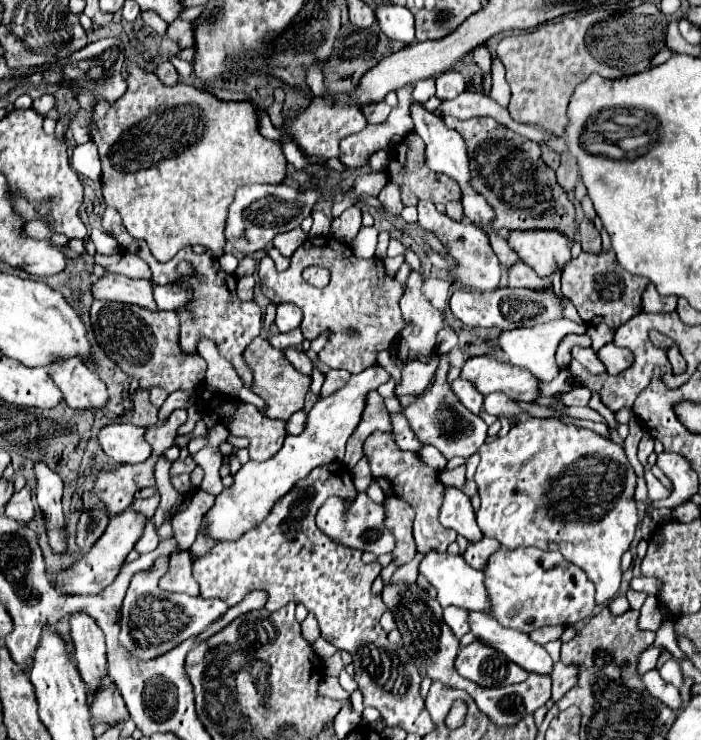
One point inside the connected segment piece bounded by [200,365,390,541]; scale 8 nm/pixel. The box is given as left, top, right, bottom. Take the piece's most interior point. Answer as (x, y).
(257, 486)

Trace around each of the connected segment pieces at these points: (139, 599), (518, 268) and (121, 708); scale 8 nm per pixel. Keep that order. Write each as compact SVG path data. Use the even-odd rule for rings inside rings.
M160 555L152 563L152 567L136 573L130 581L120 609L120 641L132 655L140 659L152 659L178 647L188 637L196 637L198 633L202 633L210 623L218 621L228 611L228 605L218 599L180 595L158 589L158 579L166 573L168 561L168 555Z
M516 263L508 271L510 287L524 287L524 289L552 289L552 279L542 279L530 269L526 263Z
M104 677L104 685L100 691L92 697L90 713L96 721L104 723L124 723L128 721L128 709L124 705L124 699L114 683L110 683L110 677Z

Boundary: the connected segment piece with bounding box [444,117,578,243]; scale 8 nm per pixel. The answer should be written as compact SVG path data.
M444 117L444 121L446 121L448 127L462 133L462 137L468 145L470 161L472 161L472 185L494 207L494 211L496 211L494 225L498 229L508 229L508 231L514 231L514 229L522 229L522 231L526 231L526 229L560 229L560 233L566 235L570 243L576 241L576 235L578 235L576 207L568 199L568 193L558 185L558 181L556 181L556 191L554 191L554 197L552 197L552 183L554 183L554 177L556 177L556 171L552 171L542 161L538 143L528 141L526 137L508 129L506 125L500 125L498 121L494 121L492 117L472 117L472 119L466 119L466 121L460 121L456 117Z

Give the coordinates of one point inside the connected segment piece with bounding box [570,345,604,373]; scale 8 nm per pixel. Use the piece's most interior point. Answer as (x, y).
(587, 357)

